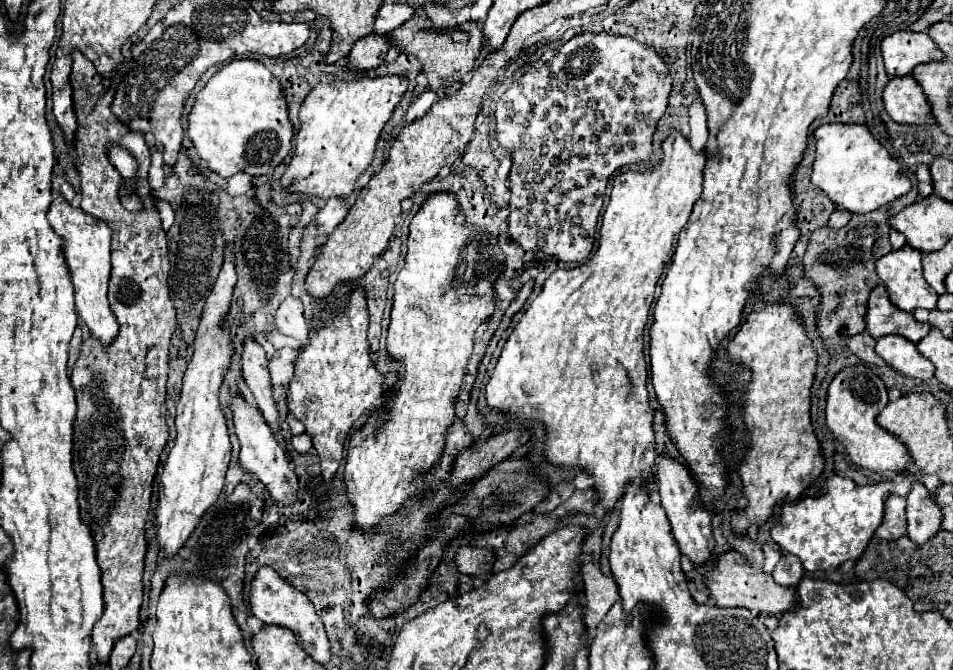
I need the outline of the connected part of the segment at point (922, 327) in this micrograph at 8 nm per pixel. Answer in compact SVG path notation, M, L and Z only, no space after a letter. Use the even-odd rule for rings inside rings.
M882 282L870 294L866 326L868 326L870 336L874 336L874 338L888 336L888 334L900 334L914 344L918 344L932 328L926 322L914 320L912 312L904 312L904 310L896 308L890 302L886 286Z

